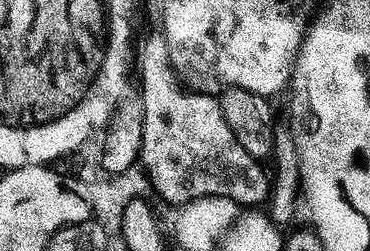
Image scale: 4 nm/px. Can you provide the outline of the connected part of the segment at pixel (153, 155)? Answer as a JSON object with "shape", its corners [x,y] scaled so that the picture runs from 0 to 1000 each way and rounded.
{"shape":[[[424,139],[386,183],[378,223],[378,394],[395,434],[378,653],[403,705],[408,753],[478,821],[554,781],[616,789],[665,837],[716,817],[735,781],[735,701],[708,673],[716,669],[711,641],[681,629],[681,614],[649,582],[638,534],[627,534],[627,502],[616,502],[616,470],[605,470],[597,394],[470,367],[449,430],[446,375],[416,367],[416,239],[449,247],[459,231],[446,139]]]}

